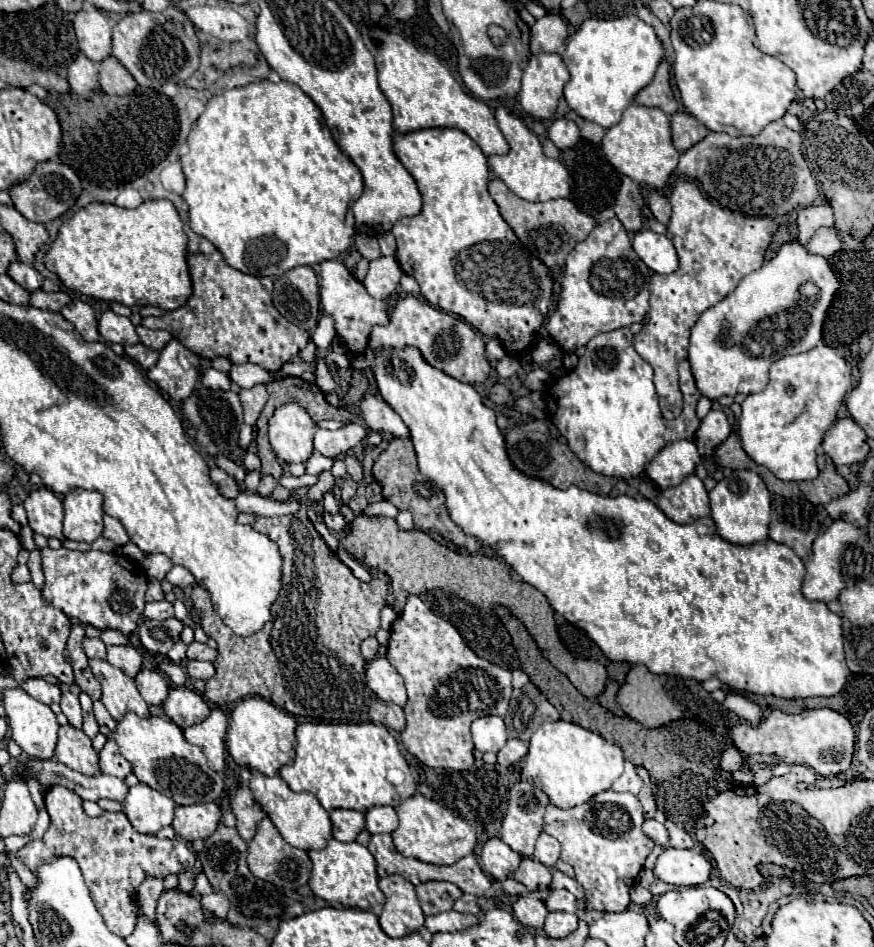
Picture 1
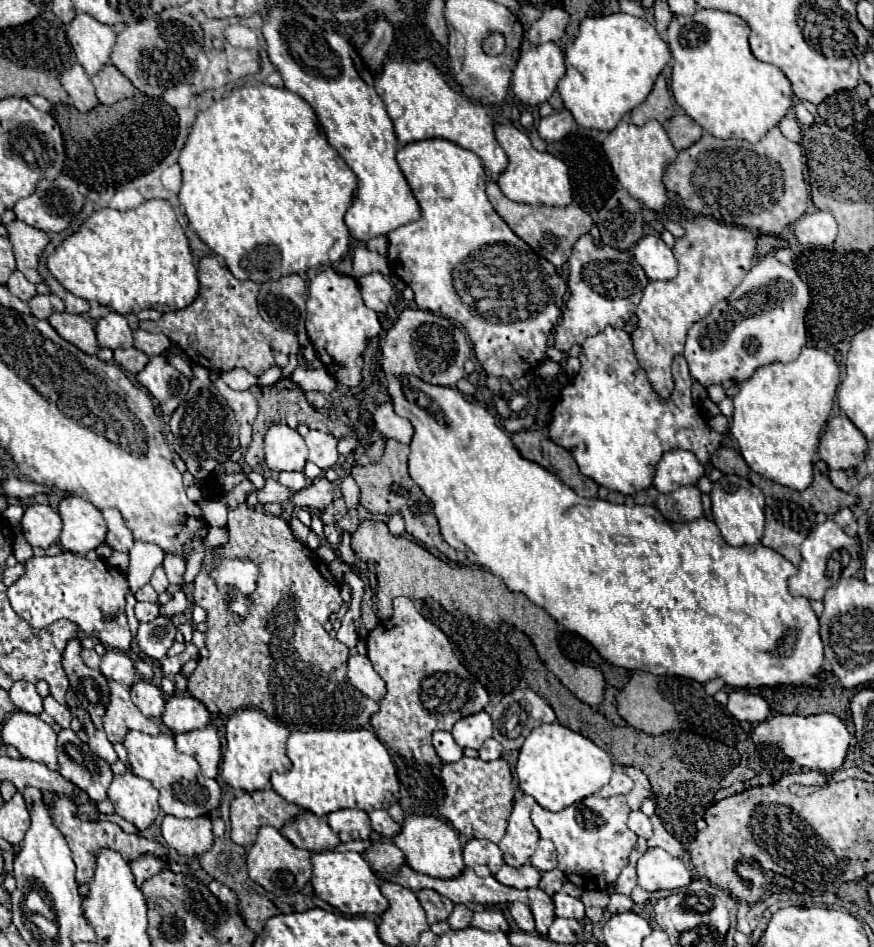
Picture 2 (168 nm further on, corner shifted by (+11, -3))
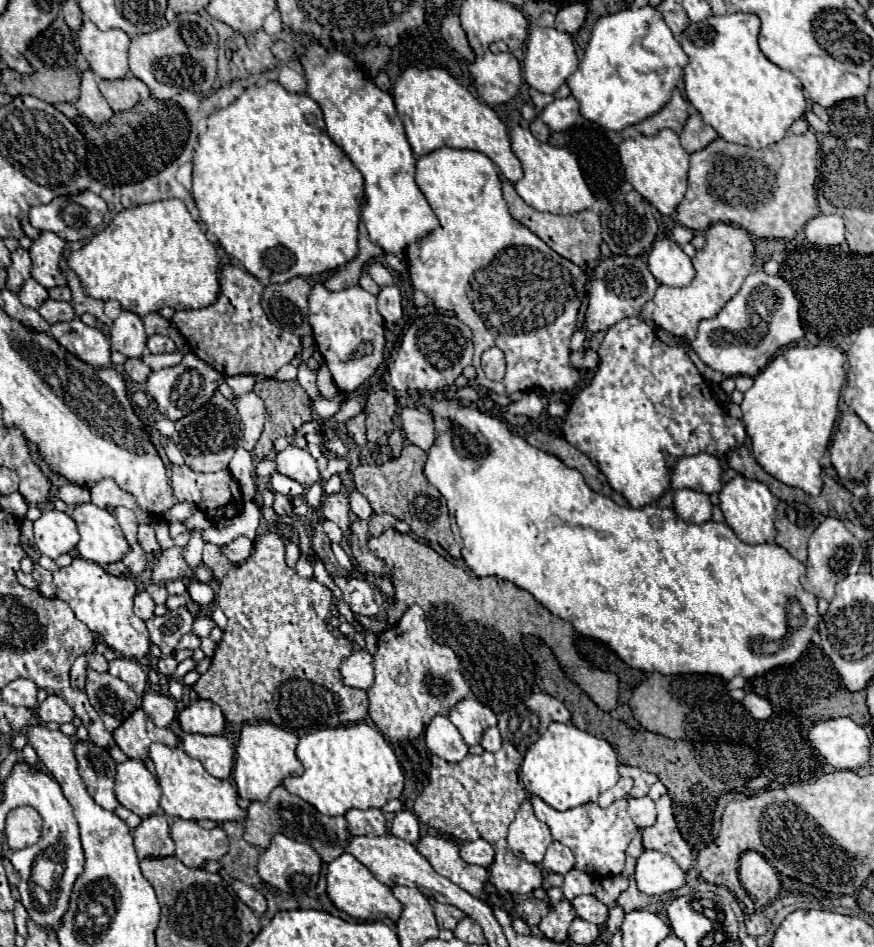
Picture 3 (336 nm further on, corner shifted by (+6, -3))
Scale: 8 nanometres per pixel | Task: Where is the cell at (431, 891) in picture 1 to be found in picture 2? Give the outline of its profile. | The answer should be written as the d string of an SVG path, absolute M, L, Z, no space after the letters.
M421 889L415 893L421 907L425 909L427 913L427 921L429 923L437 923L437 921L447 921L449 913L453 911L453 901L439 895L437 891L433 889Z

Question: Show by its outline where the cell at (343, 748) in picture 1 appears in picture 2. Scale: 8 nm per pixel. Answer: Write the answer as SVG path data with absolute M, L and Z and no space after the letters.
M293 731L287 739L287 757L293 767L287 773L273 773L271 785L287 803L313 811L319 817L339 809L389 809L399 803L399 779L385 745L373 731Z

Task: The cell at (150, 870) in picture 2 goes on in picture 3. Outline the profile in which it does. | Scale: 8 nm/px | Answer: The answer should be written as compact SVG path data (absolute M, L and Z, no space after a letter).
M164 815L146 817L134 829L134 843L136 843L140 859L148 855L156 855L156 857L174 855L174 841L170 839L168 821Z

